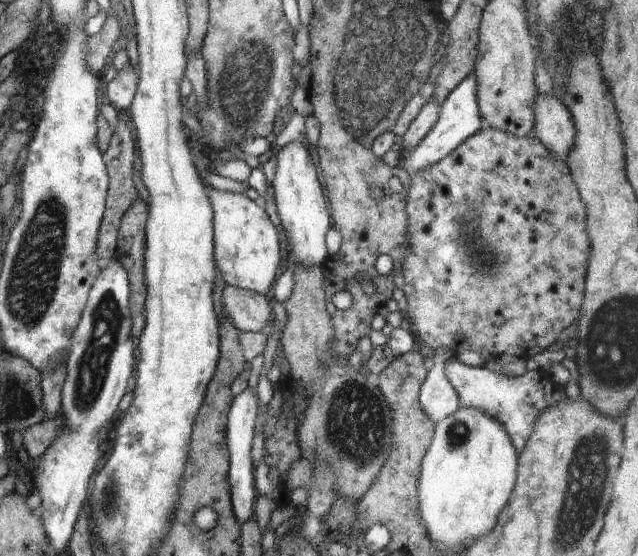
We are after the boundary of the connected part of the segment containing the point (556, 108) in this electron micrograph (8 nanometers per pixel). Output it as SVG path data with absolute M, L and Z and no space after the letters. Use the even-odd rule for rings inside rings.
M539 94L533 110L536 137L555 160L566 162L576 135L569 109L556 96L550 98Z

